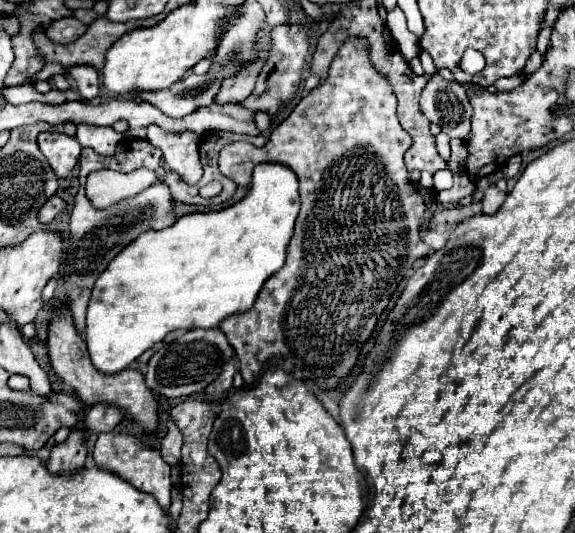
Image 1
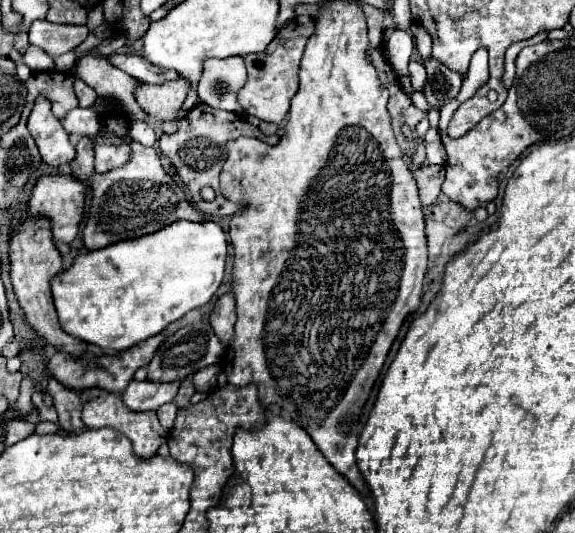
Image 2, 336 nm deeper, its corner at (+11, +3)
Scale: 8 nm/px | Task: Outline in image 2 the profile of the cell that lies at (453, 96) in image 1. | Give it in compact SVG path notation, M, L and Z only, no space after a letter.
M424 60L426 72L428 72L428 88L424 88L424 96L430 106L442 108L452 98L458 96L462 86L462 76L458 72L450 72L444 64L438 60Z

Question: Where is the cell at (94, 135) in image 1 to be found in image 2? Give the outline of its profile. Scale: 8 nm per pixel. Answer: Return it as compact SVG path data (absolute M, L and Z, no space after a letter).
M74 108L62 118L62 126L72 136L94 138L100 130L100 116L92 108Z

